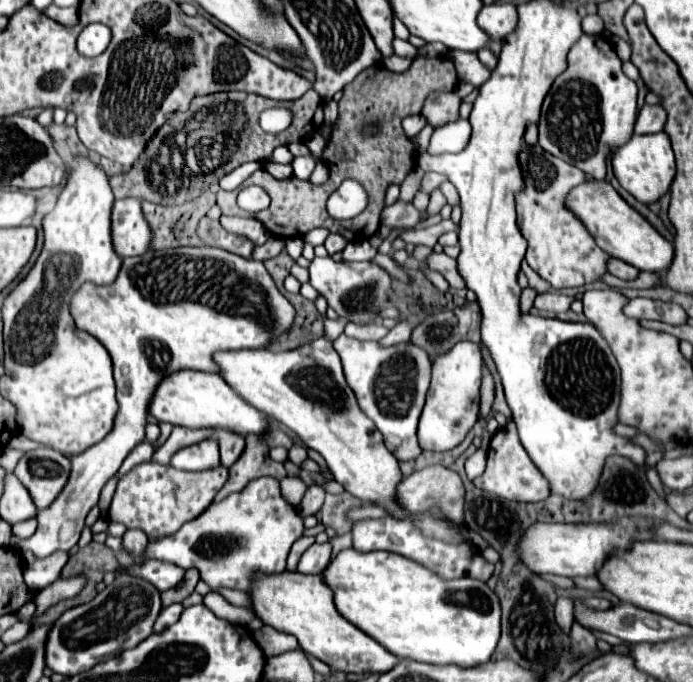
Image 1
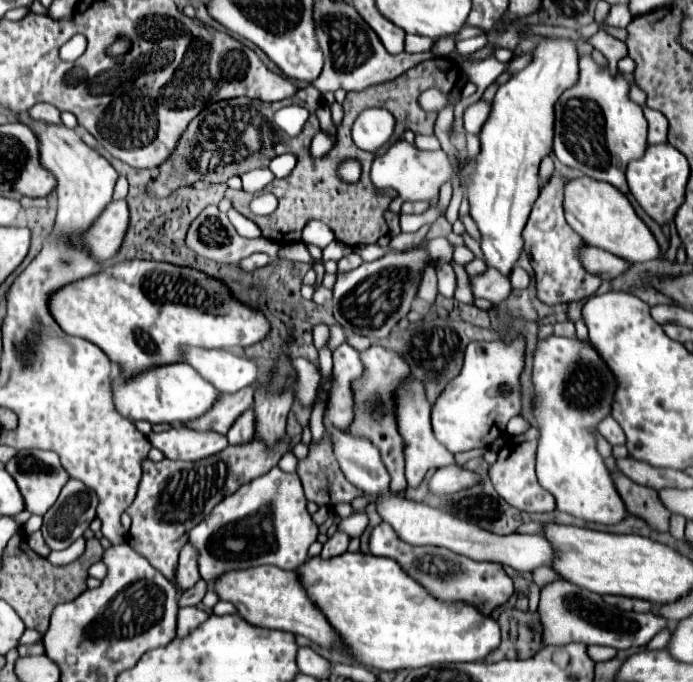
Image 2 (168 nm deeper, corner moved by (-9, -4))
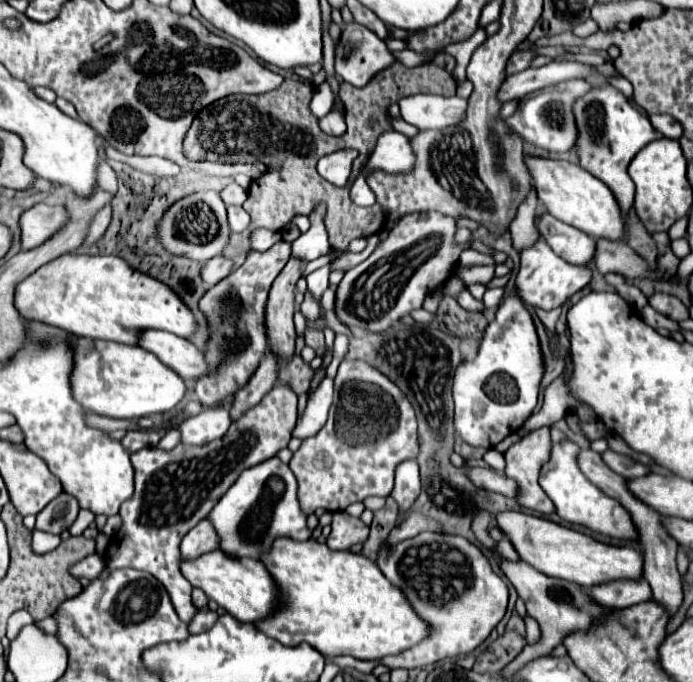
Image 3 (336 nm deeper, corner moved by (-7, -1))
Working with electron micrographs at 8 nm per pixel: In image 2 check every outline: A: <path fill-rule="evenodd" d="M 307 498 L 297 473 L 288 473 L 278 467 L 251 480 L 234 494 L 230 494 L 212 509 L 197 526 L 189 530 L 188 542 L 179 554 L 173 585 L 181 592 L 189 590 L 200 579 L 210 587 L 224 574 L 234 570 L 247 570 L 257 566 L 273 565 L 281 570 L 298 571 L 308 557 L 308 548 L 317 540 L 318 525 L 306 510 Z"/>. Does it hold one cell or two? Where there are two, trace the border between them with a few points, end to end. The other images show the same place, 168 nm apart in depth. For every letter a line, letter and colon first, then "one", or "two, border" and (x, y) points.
A: two, border (187, 543), (196, 552), (196, 565), (201, 578)

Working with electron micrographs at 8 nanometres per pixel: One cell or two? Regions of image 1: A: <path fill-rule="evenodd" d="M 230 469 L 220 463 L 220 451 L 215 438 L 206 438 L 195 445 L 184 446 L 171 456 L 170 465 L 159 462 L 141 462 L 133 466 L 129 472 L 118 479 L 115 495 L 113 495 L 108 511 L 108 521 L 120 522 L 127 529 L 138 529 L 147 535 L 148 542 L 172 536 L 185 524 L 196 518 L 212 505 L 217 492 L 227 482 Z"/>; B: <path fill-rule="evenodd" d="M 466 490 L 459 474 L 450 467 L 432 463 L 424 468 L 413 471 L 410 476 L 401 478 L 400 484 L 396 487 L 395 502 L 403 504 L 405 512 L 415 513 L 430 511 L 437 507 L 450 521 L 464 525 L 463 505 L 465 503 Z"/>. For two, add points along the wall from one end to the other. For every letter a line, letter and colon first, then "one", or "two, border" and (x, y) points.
A: two, border (219, 462), (213, 468), (198, 470), (178, 469), (169, 465)
B: one

